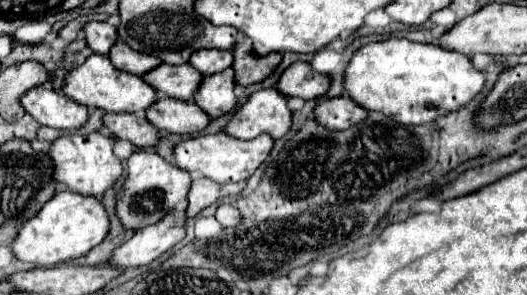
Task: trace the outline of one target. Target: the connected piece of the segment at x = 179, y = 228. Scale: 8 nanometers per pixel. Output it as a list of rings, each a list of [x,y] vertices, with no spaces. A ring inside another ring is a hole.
[[[186,210],[170,212],[160,222],[138,230],[126,244],[114,250],[112,266],[132,268],[146,266],[160,258],[166,250],[174,248],[186,236]]]

